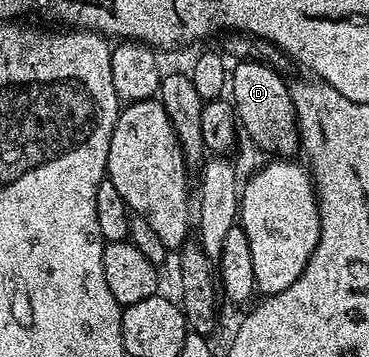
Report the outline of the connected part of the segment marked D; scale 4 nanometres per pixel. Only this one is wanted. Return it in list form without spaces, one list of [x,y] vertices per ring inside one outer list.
[[[238,61],[233,64],[232,74],[228,79],[228,91],[232,96],[234,113],[243,132],[250,134],[250,139],[262,151],[267,151],[270,157],[294,157],[299,154],[300,140],[298,138],[298,118],[292,105],[292,97],[287,80],[274,71],[269,64],[261,61]]]

